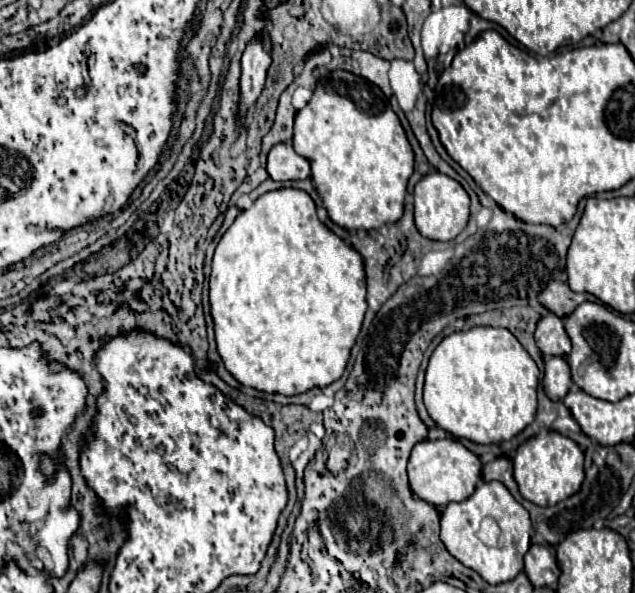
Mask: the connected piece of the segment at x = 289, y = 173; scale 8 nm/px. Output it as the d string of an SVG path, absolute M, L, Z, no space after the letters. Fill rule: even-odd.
M284 143L270 149L266 169L274 181L296 181L310 177L310 163Z

